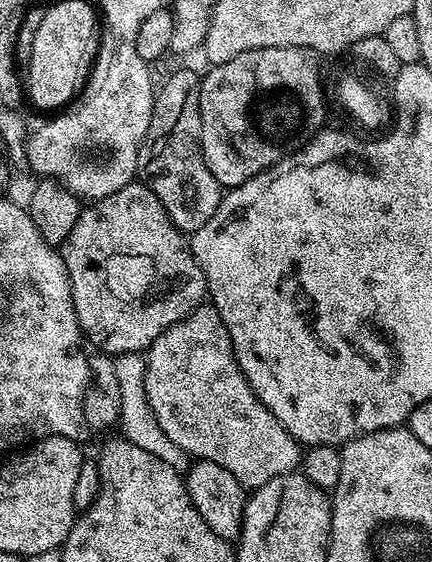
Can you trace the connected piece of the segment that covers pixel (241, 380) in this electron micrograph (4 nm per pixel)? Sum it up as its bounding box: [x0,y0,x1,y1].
[145,304,303,488]

